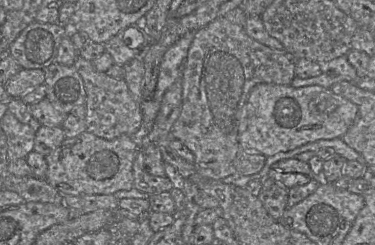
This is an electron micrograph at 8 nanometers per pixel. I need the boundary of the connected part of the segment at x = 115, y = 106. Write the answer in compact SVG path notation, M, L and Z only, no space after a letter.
M81 56L75 58L73 67L81 77L85 92L86 131L100 138L112 140L121 135L133 135L140 128L142 112L140 105L133 99L124 79L115 79L105 72L98 72L92 61Z

